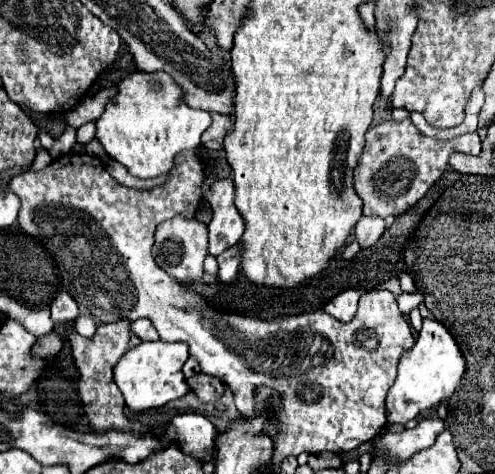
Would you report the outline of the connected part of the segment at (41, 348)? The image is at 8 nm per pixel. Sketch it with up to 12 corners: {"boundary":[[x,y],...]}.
{"boundary":[[55,332],[41,336],[33,346],[33,356],[49,358],[61,350]]}

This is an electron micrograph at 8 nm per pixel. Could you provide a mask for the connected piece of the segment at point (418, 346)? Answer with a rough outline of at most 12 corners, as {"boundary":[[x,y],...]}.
{"boundary":[[423,318],[387,396],[407,424],[459,388],[467,366],[451,332]]}

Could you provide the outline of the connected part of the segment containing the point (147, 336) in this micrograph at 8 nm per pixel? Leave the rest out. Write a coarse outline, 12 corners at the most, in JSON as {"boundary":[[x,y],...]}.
{"boundary":[[145,318],[131,324],[141,340],[157,340],[153,324]]}

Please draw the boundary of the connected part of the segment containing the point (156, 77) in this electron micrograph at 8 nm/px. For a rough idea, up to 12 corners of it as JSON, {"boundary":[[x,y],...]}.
{"boundary":[[133,72],[95,138],[129,174],[167,174],[209,112],[165,72]]}

